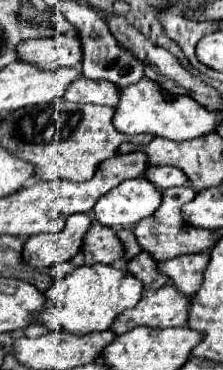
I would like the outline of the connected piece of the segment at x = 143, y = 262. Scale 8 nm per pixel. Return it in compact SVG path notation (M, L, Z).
M139 252L133 260L127 262L127 272L143 284L145 292L155 292L169 282L163 274L159 274L157 262L145 252Z

